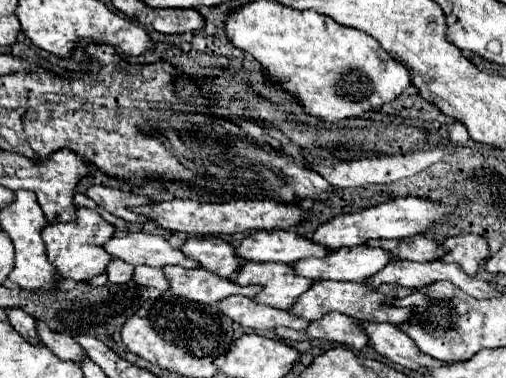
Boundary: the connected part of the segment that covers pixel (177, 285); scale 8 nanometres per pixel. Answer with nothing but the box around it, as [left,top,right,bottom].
[163,266,261,304]

